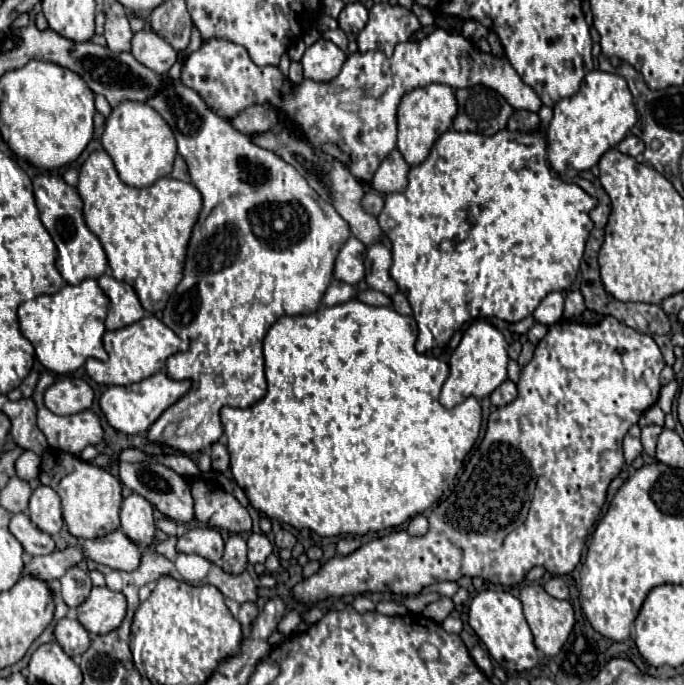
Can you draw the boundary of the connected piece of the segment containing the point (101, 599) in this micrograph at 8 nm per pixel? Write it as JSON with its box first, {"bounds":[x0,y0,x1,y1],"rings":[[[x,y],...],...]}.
{"bounds":[77,587,125,635],"rings":[[[93,587],[85,603],[77,607],[77,619],[91,635],[107,635],[121,625],[125,609],[123,593],[115,593],[107,587]]]}

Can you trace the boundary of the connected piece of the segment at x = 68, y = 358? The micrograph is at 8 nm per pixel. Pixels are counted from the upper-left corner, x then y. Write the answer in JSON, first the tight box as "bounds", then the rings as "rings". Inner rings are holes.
{"bounds":[19,279,109,375],"rings":[[[85,279],[81,285],[65,285],[55,295],[41,295],[19,305],[21,333],[31,341],[39,363],[57,373],[71,375],[85,365],[89,357],[107,361],[101,337],[105,333],[105,313],[109,299],[101,293],[95,279]]]}

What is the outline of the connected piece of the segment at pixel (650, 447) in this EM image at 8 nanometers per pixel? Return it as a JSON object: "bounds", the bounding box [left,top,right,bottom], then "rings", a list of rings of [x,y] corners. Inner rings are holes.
{"bounds":[641,425,663,455],"rings":[[[647,425],[641,429],[641,443],[643,443],[643,451],[647,455],[655,455],[655,443],[657,443],[657,437],[659,433],[663,431],[661,425]]]}

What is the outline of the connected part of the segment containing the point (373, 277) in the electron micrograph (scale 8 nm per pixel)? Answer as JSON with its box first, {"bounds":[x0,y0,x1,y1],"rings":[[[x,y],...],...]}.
{"bounds":[365,243,397,297],"rings":[[[383,243],[369,245],[365,257],[365,281],[369,287],[391,297],[393,293],[397,293],[397,283],[389,277],[389,267],[391,251]]]}

